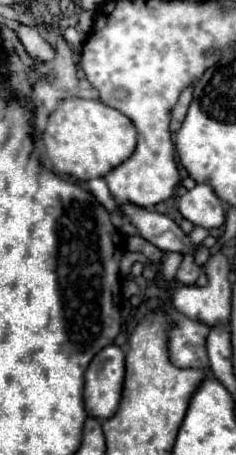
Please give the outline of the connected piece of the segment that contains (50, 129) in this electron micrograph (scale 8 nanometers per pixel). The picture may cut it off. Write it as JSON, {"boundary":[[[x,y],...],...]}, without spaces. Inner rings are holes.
{"boundary":[[[65,98],[49,114],[43,130],[43,144],[47,162],[55,172],[69,174],[77,180],[91,180],[105,176],[119,162],[125,162],[135,150],[137,130],[133,122],[119,110],[103,104],[101,100]]]}

